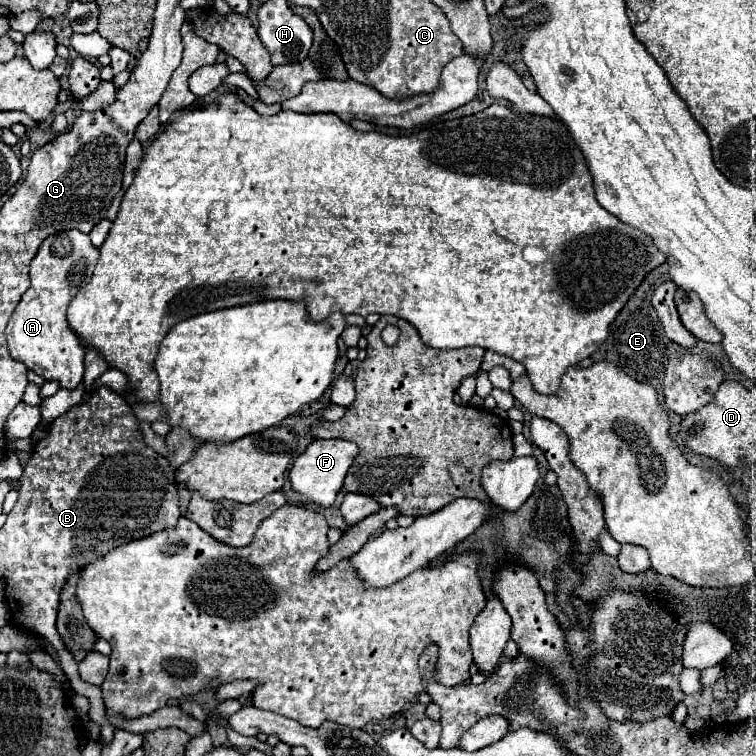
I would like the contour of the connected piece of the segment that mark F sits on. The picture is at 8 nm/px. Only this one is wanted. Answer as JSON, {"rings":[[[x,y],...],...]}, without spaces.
{"rings":[[[317,439],[317,441],[313,441],[295,459],[295,463],[289,471],[289,481],[291,481],[293,491],[297,491],[299,495],[307,497],[309,501],[313,501],[321,507],[331,507],[335,503],[337,493],[341,491],[345,473],[347,473],[349,465],[353,463],[353,459],[357,457],[357,453],[359,453],[359,449],[351,441],[343,441],[343,439]]]}

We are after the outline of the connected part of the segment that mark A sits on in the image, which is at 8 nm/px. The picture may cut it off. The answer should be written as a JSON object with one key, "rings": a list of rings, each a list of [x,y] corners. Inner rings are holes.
{"rings":[[[61,231],[49,235],[31,261],[31,287],[23,293],[11,321],[7,325],[7,345],[11,357],[25,363],[47,381],[59,381],[65,389],[75,389],[83,379],[85,345],[83,339],[67,323],[69,301],[77,295],[97,265],[99,249],[91,245],[89,235],[81,231]]]}

